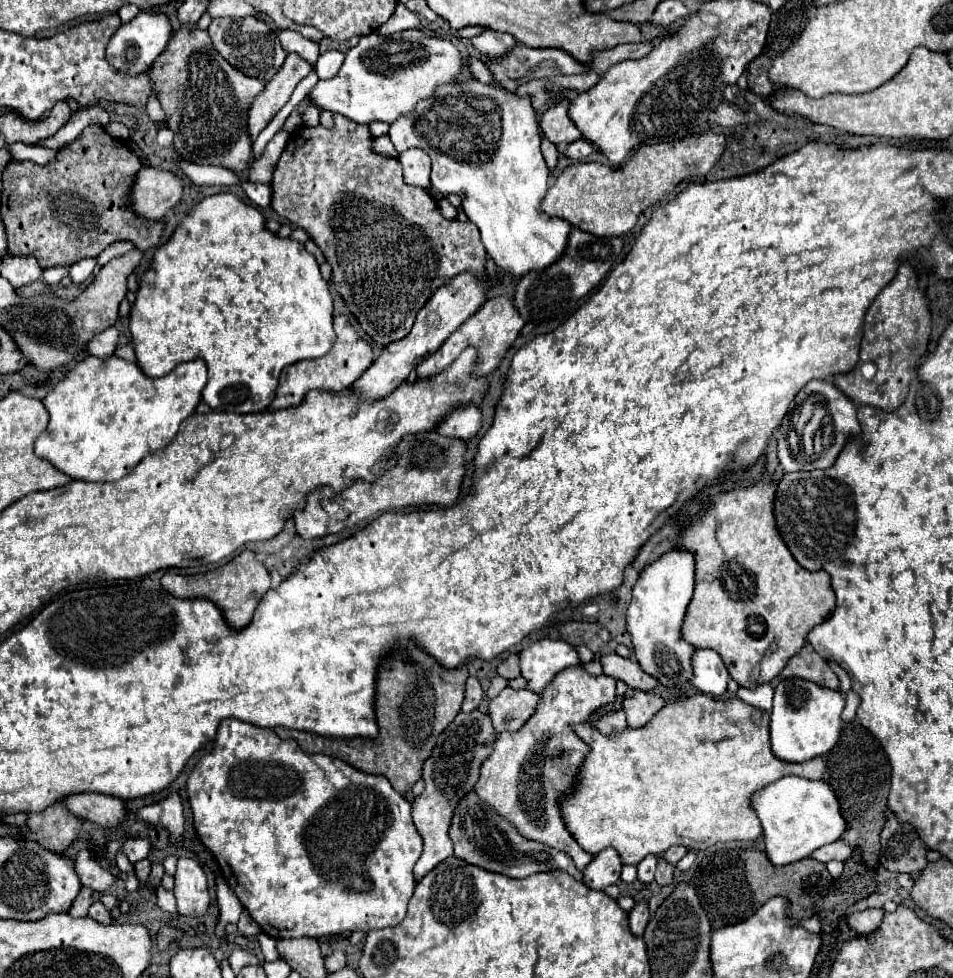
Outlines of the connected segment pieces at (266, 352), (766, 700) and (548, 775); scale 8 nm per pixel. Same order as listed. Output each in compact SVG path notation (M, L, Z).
M218 193L218 195L206 197L202 203L198 203L182 219L182 223L176 227L176 231L170 237L170 241L156 251L150 269L142 277L136 303L132 305L130 331L132 331L132 339L134 339L136 363L140 365L140 369L148 377L162 377L162 375L170 373L176 365L180 365L184 361L204 359L206 367L208 367L208 383L206 383L206 387L202 391L202 401L206 405L210 405L210 409L228 411L228 413L258 413L258 411L266 411L268 405L274 399L274 393L276 393L276 387L278 387L278 379L280 379L280 371L286 365L292 365L296 361L314 359L314 357L326 355L330 351L330 347L334 345L334 341L336 341L336 333L332 329L334 303L332 303L332 295L330 295L330 285L320 275L320 269L318 269L318 263L316 263L314 255L310 255L304 249L304 245L298 243L298 241L276 237L274 233L270 233L264 227L264 223L266 223L266 219L256 207L246 205L242 199L238 199L232 193Z
M770 683L766 685L758 685L754 689L744 689L740 687L738 693L736 693L742 701L746 701L748 705L754 705L754 707L760 707L764 711L770 711L772 709L772 695L774 695L774 687Z
M582 665L566 667L542 691L534 715L516 733L500 733L492 755L480 767L476 793L490 803L502 817L518 825L528 839L542 841L548 847L568 853L574 865L582 871L590 863L586 853L562 823L558 801L570 791L578 767L586 757L586 743L574 733L576 723L584 723L596 709L614 701L616 679L608 675L590 675Z

